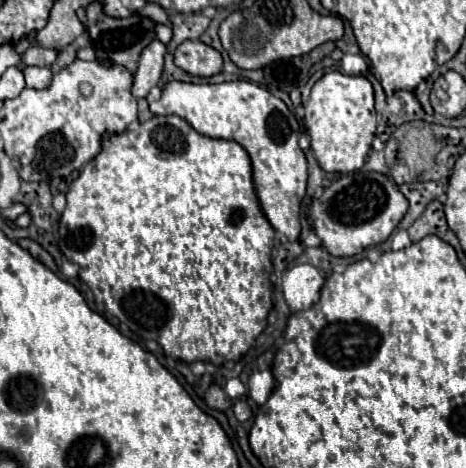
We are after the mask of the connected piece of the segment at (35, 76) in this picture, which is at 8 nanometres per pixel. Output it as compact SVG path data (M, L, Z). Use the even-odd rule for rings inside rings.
M21 67L27 87L35 89L45 89L51 83L51 69L49 67Z

